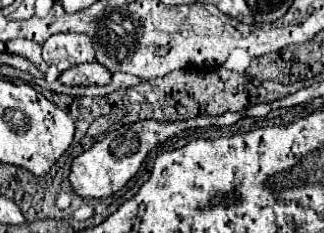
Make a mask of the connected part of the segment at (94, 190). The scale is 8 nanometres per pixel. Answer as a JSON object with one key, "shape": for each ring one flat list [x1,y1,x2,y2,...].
{"shape":[[137,121,131,125,121,125,115,131,107,133,91,149,73,159,69,171,71,189,81,197,109,197,119,191,139,171,147,153,157,145,159,129,161,125,157,121]]}

